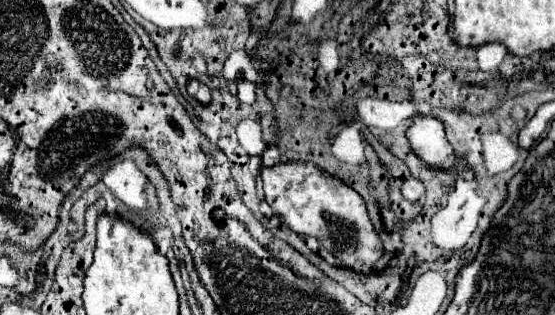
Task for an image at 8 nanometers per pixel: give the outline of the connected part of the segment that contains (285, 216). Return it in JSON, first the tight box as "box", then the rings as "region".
{"box":[260,161,382,273],"region":[[[302,161],[276,163],[272,167],[264,167],[260,175],[264,181],[268,205],[272,205],[274,215],[294,233],[316,237],[326,251],[334,253],[344,265],[352,269],[360,269],[354,265],[360,265],[362,261],[366,265],[362,267],[362,273],[378,271],[382,267],[382,243],[378,237],[380,231],[374,229],[364,199],[352,187],[322,171],[314,163]]]}

